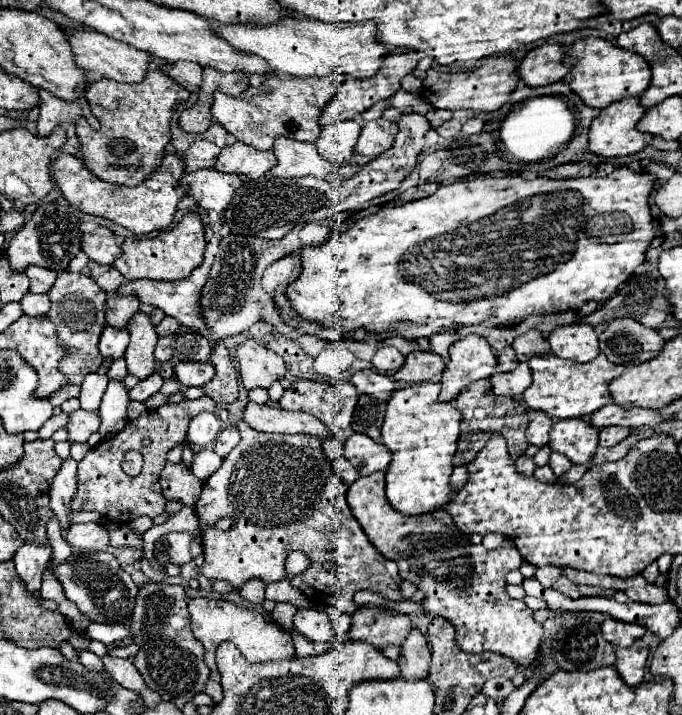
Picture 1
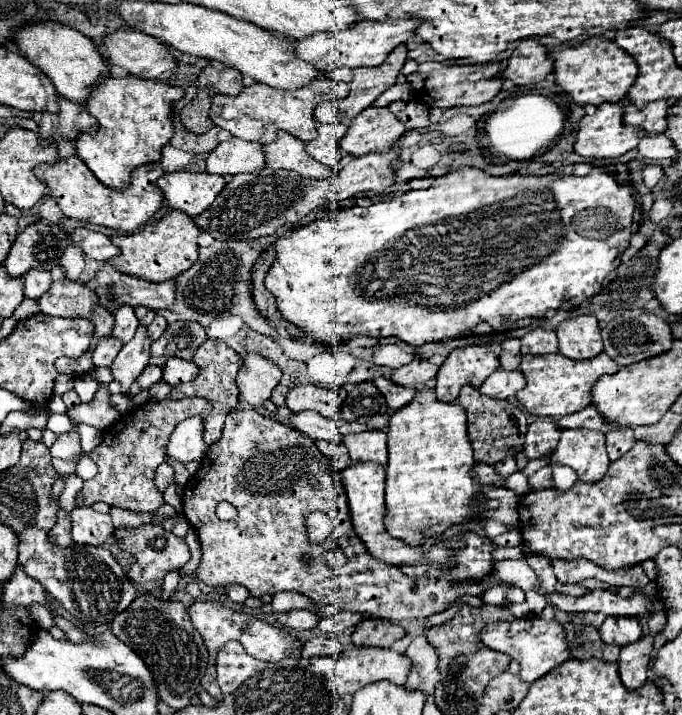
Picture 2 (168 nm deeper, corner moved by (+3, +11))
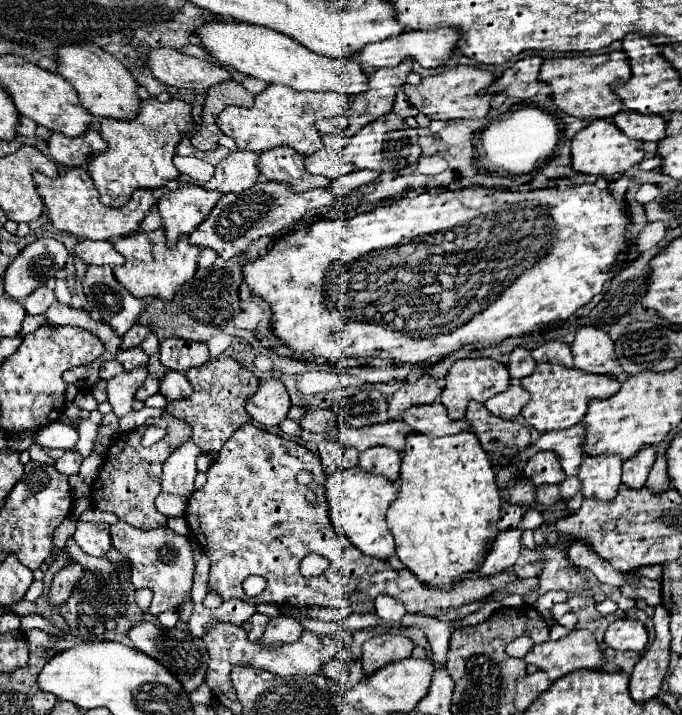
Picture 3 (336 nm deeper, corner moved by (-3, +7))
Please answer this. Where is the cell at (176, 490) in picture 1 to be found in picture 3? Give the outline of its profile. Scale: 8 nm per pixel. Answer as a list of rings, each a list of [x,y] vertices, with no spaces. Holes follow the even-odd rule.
[[[160,492],[160,496],[156,498],[156,508],[164,514],[164,516],[182,516],[186,510],[186,500],[180,496],[172,496],[166,492]]]

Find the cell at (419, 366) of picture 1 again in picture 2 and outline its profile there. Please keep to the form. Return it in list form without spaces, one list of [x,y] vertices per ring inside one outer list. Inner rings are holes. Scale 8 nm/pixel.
[[[418,356],[410,364],[394,370],[390,380],[394,380],[394,384],[398,384],[398,386],[416,388],[420,384],[426,384],[426,382],[434,380],[436,378],[436,372],[438,372],[438,366],[434,366],[428,360],[424,360],[424,358]]]

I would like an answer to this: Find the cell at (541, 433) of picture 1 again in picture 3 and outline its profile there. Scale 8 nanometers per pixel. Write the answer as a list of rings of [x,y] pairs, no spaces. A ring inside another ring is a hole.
[[[536,452],[536,456],[532,456],[532,460],[528,460],[528,464],[524,466],[522,474],[534,486],[560,484],[566,478],[564,470],[560,468],[560,460],[556,460],[554,452]]]

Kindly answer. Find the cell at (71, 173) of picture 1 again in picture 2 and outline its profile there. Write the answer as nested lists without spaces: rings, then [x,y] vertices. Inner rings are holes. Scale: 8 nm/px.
[[[78,156],[62,158],[56,164],[40,164],[38,168],[34,168],[34,174],[40,182],[44,182],[50,188],[50,194],[54,196],[54,200],[58,202],[66,218],[90,222],[96,226],[108,226],[122,232],[138,230],[146,220],[152,218],[152,214],[164,202],[162,192],[156,186],[156,180],[164,174],[160,164],[148,164],[148,166],[136,168],[132,172],[130,188],[126,188],[124,192],[118,192],[100,184]]]

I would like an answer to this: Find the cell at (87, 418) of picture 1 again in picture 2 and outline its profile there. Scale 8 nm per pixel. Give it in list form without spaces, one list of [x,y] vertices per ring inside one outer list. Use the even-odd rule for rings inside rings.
[[[66,432],[60,434],[54,446],[50,448],[52,458],[62,458],[62,460],[76,460],[80,456],[80,436],[76,432]]]

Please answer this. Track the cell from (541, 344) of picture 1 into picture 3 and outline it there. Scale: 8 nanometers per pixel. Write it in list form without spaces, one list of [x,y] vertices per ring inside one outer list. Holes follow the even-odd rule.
[[[546,342],[532,350],[532,358],[536,362],[552,362],[552,364],[568,366],[568,368],[574,366],[570,346],[566,342]]]

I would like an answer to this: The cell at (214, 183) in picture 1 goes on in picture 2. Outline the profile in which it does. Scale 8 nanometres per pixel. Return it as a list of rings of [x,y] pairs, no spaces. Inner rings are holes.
[[[170,172],[158,180],[166,204],[190,218],[202,214],[222,192],[224,184],[224,176],[210,176],[208,172]]]

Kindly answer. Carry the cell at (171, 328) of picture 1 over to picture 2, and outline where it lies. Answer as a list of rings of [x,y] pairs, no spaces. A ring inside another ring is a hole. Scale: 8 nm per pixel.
[[[156,316],[154,322],[146,328],[148,330],[148,338],[150,340],[158,340],[158,336],[162,336],[162,332],[166,330],[166,326],[168,326],[168,322],[162,316]]]

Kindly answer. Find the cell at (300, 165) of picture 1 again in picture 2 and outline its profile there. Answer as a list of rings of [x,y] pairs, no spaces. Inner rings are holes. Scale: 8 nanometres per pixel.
[[[278,132],[272,144],[262,146],[262,152],[266,158],[266,166],[272,170],[294,170],[300,176],[312,180],[322,180],[334,174],[332,168],[326,168],[324,164],[318,164],[314,158],[310,158],[310,154],[304,150],[304,144],[288,132]]]

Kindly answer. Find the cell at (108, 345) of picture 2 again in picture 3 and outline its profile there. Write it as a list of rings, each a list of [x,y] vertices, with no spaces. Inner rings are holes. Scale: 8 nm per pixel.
[[[108,360],[108,362],[104,362],[104,364],[100,366],[100,378],[110,380],[112,376],[120,374],[122,370],[124,370],[124,368],[122,368],[122,364],[120,364],[118,360]]]

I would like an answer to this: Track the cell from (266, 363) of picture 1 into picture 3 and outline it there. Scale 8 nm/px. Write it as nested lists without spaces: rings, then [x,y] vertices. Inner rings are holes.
[[[268,378],[260,382],[260,388],[252,398],[248,398],[248,414],[262,426],[278,426],[290,408],[290,396],[286,386],[278,378]]]

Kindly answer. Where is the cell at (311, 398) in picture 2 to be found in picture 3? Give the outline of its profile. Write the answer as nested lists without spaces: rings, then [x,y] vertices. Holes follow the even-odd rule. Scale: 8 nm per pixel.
[[[316,408],[316,410],[308,410],[302,420],[300,420],[300,426],[304,430],[310,430],[310,432],[328,432],[328,430],[334,430],[336,428],[336,416],[338,412],[334,408]]]

